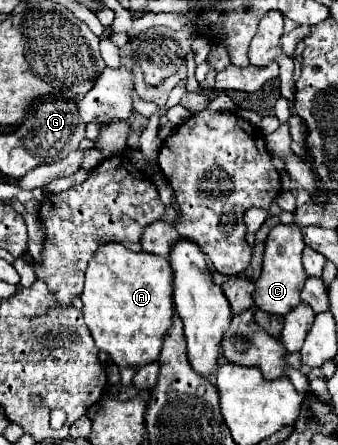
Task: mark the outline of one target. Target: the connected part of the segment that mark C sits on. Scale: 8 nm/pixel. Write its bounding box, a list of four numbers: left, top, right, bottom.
[254,225,306,315]

